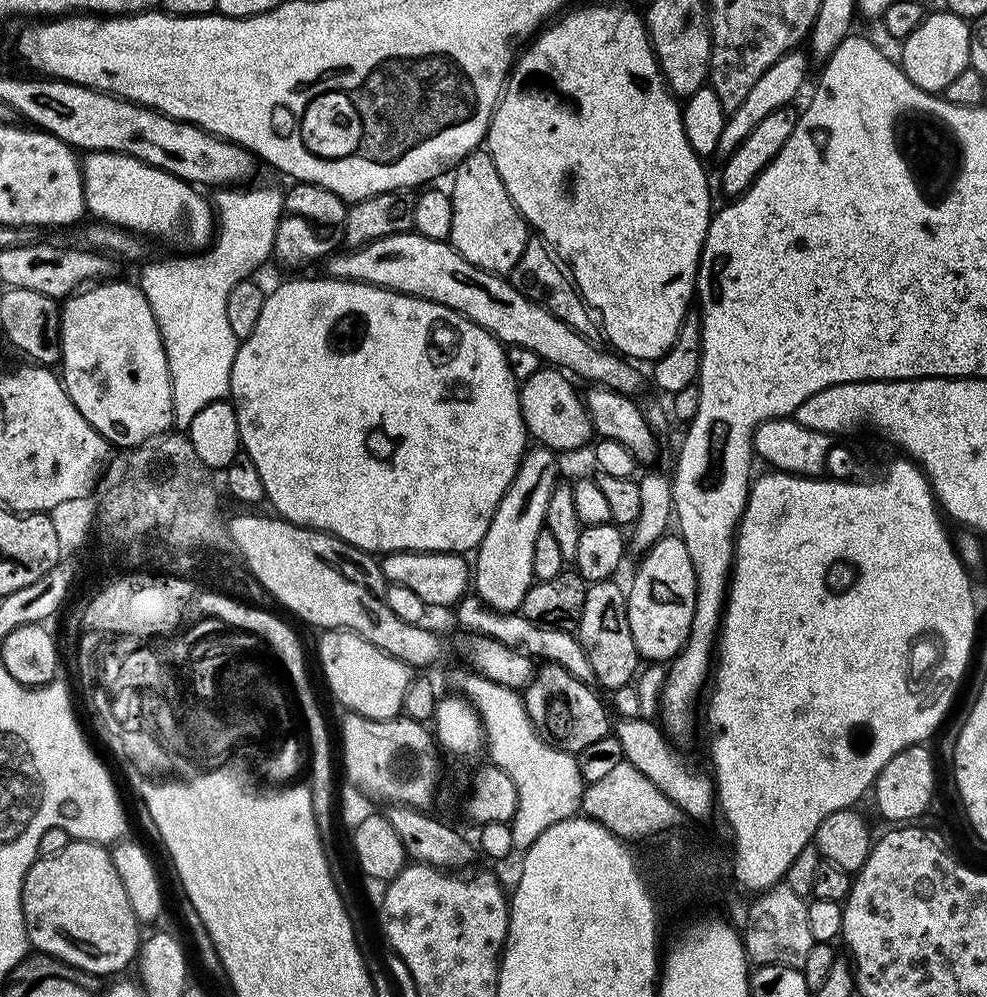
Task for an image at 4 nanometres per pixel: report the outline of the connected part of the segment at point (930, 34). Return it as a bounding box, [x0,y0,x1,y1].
[898,10,970,94]

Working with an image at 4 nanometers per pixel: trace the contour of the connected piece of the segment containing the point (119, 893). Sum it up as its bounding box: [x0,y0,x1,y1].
[22,839,142,978]

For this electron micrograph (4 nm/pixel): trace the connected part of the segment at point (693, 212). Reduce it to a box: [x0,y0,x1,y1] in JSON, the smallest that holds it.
[486,4,714,362]

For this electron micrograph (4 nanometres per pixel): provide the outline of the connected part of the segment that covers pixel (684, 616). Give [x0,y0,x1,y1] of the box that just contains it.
[627,534,696,660]

